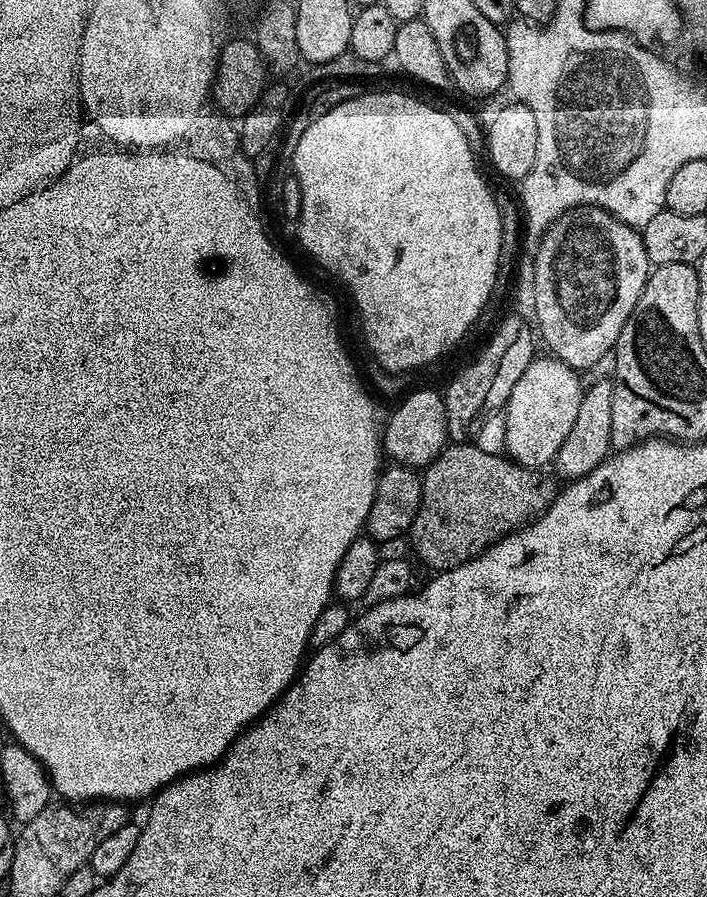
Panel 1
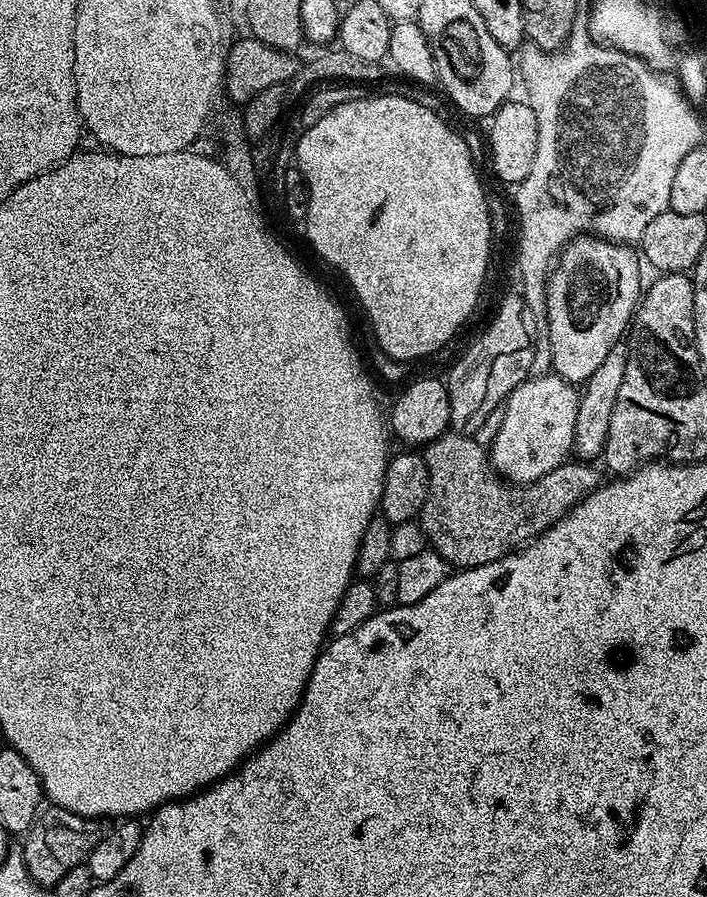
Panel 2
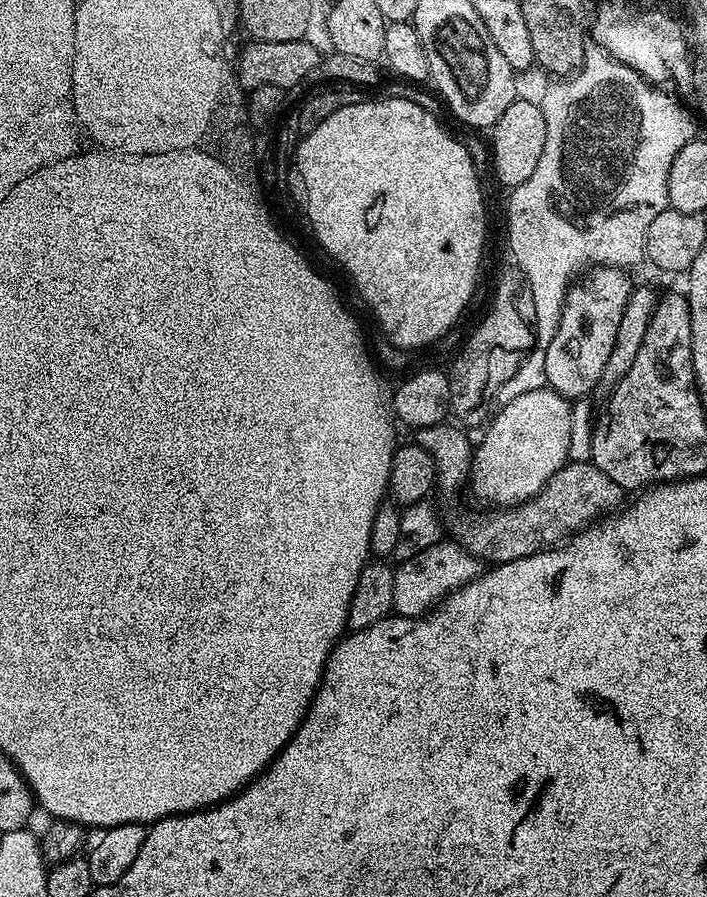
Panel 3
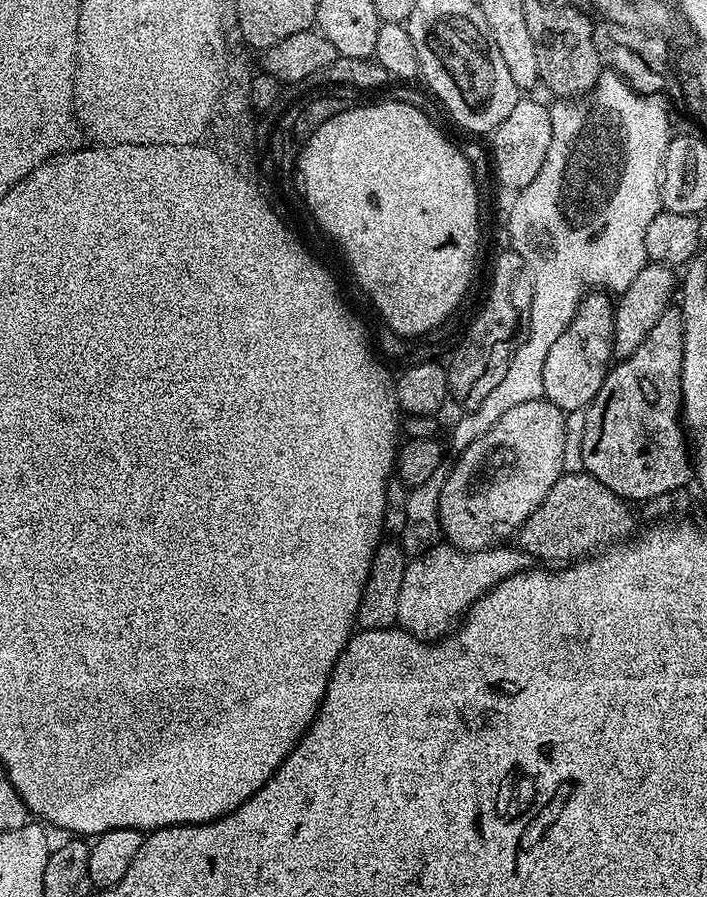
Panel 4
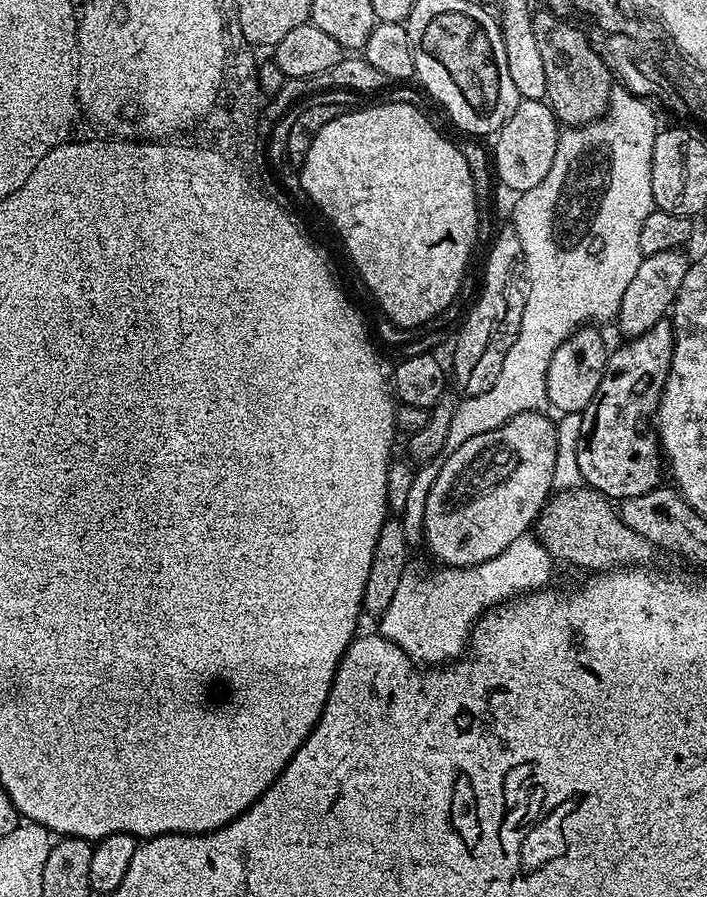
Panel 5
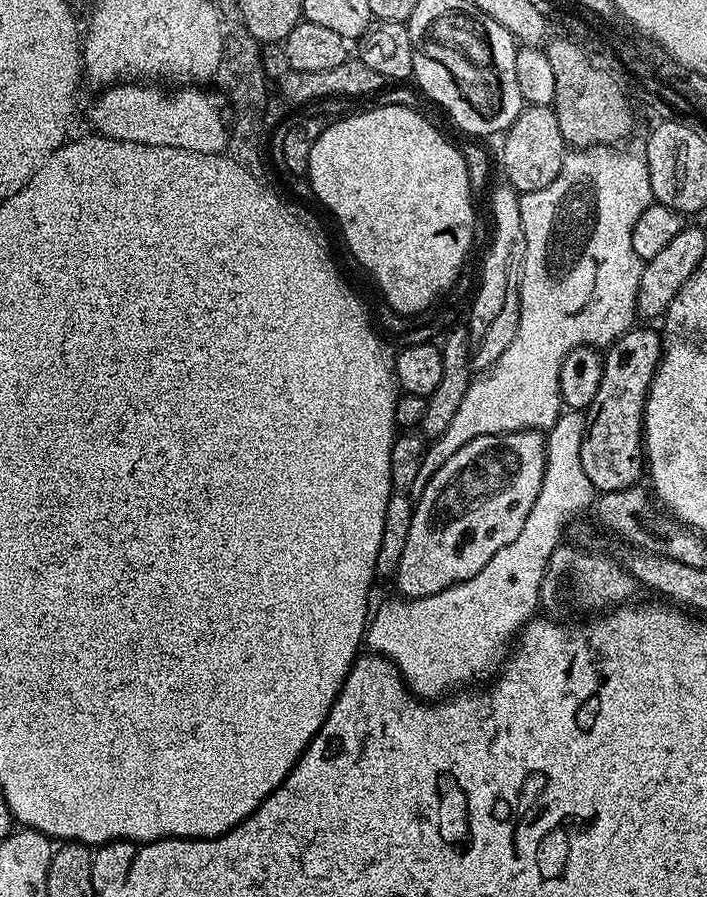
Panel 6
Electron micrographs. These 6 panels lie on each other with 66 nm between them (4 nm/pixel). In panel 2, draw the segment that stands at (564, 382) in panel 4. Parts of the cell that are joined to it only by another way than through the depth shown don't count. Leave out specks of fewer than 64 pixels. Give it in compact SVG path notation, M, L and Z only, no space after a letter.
M580 238L565 244L558 253L555 265L548 274L548 287L544 289L546 302L542 305L542 312L548 315L546 343L550 346L550 368L555 375L573 386L583 385L590 374L602 366L606 354L610 354L610 350L625 339L630 321L642 299L640 264L642 268L642 260L635 247L603 238Z

